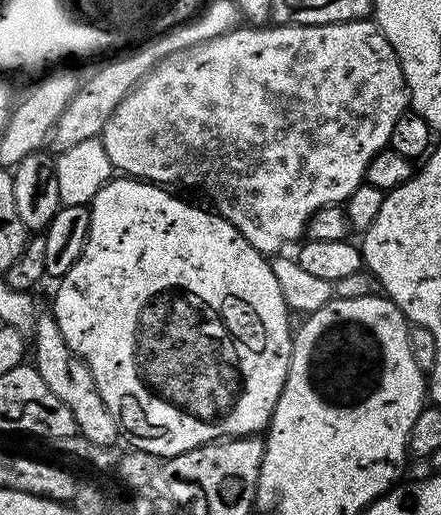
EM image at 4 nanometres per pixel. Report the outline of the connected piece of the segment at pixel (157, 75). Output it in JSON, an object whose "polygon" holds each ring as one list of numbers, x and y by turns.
{"polygon":[[368,18,352,19,350,23,303,25,302,27,294,27,292,25,238,25,226,35,220,35,206,43,200,43,198,47,193,47,189,51,180,51,177,55,172,55,169,59,165,59,162,63,157,64,157,66,154,67,153,70,137,84,137,86,130,89,127,93,127,97,123,97,123,101,117,106,115,111,111,113,111,117,107,117,107,125,103,125,99,138,101,144,106,149,107,157,110,158,110,165,114,172,120,173,125,177,132,177,158,185,173,185,169,183,173,183,178,179,179,182,186,183,189,187,201,187,202,193,213,202,211,207,216,214,224,217,231,225,235,225,235,229,239,229,239,233,243,233,245,240,248,241,256,251,260,251,261,254,266,257,272,257,278,253,284,252,286,250,285,246,287,246,288,243,294,242,293,244,296,244,298,240,306,234,309,219,319,209,344,204,351,197,351,193,355,193,355,189,362,187,365,183,367,165,371,163,371,157,375,157,375,153,379,153,385,147,389,146,389,138,395,129,395,121,399,121,399,117,406,114,406,112,410,110,410,107,409,87,405,84,403,69,399,65,399,61,395,57,391,45,387,41,387,37,383,37,383,33,377,28,376,22,370,21]]}

